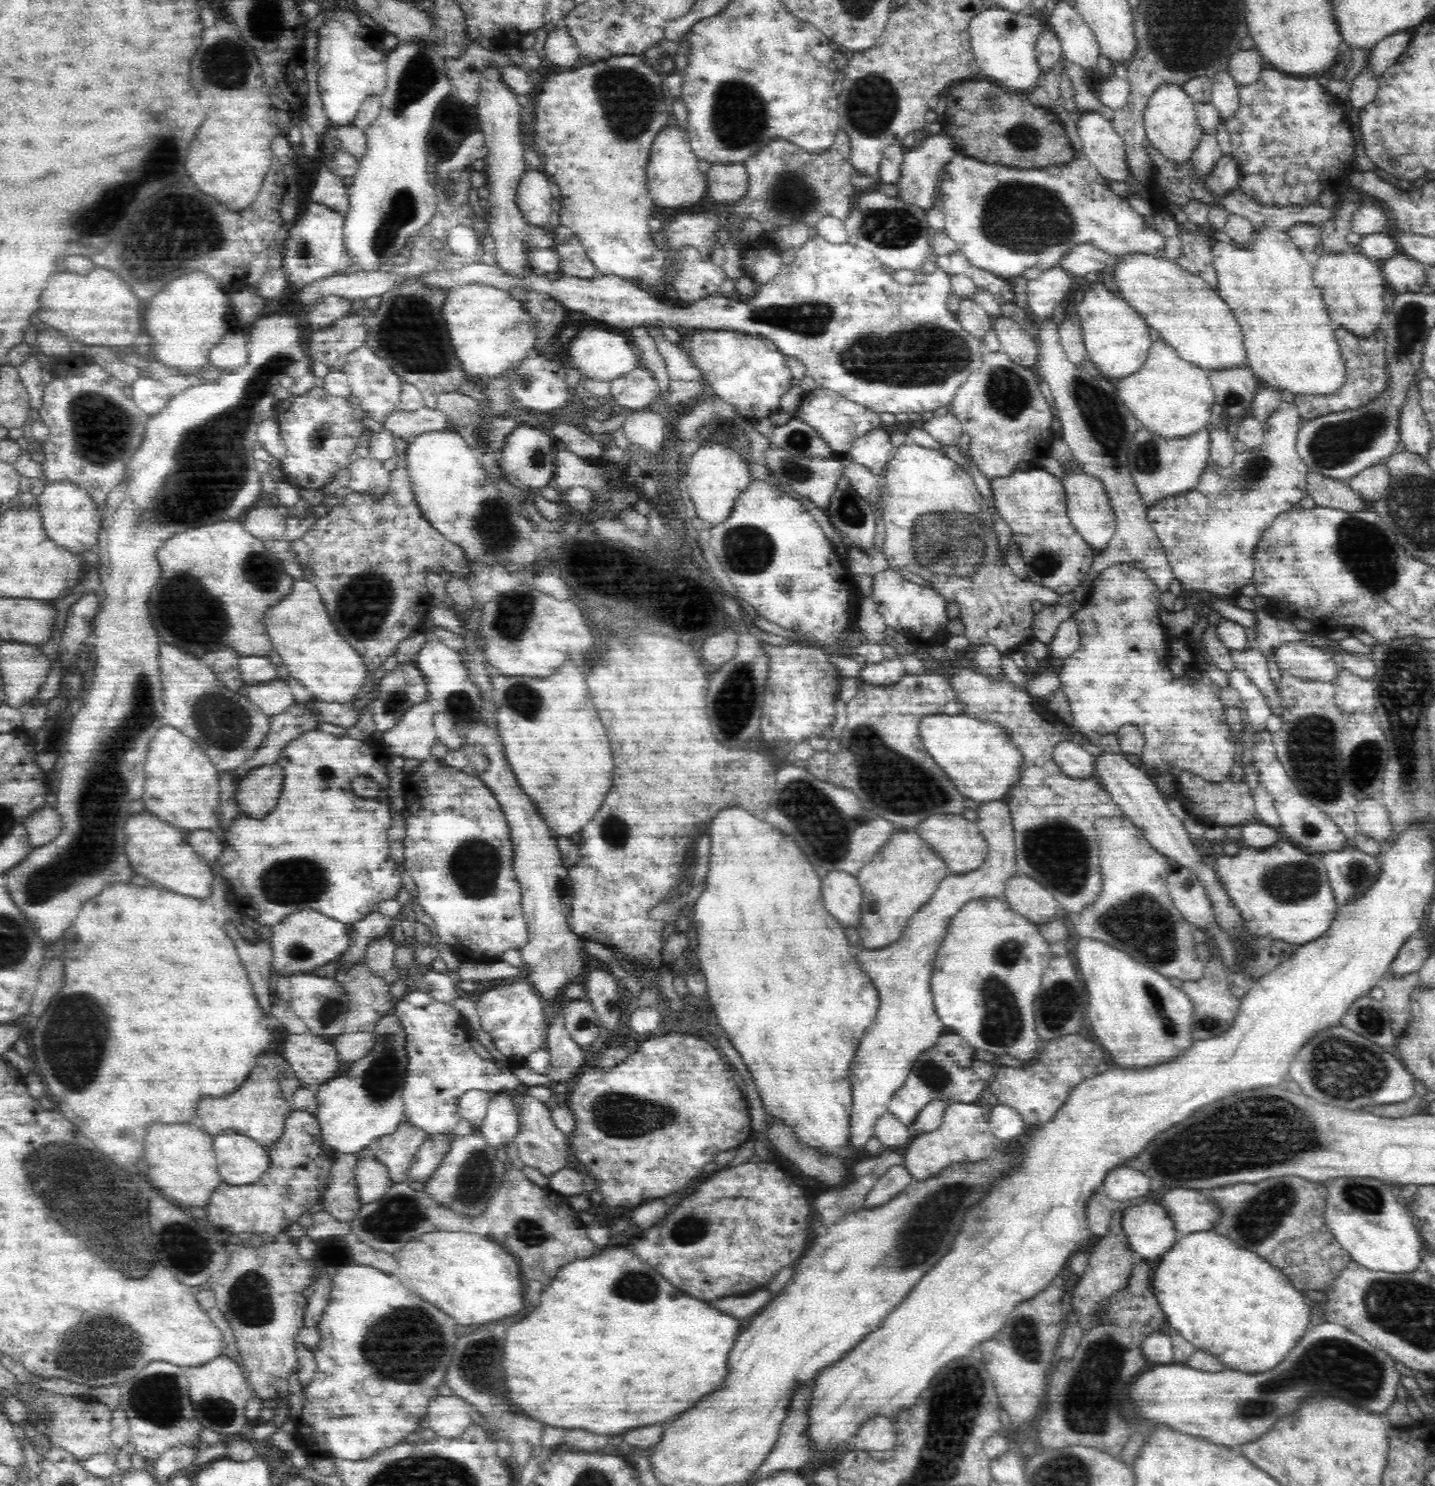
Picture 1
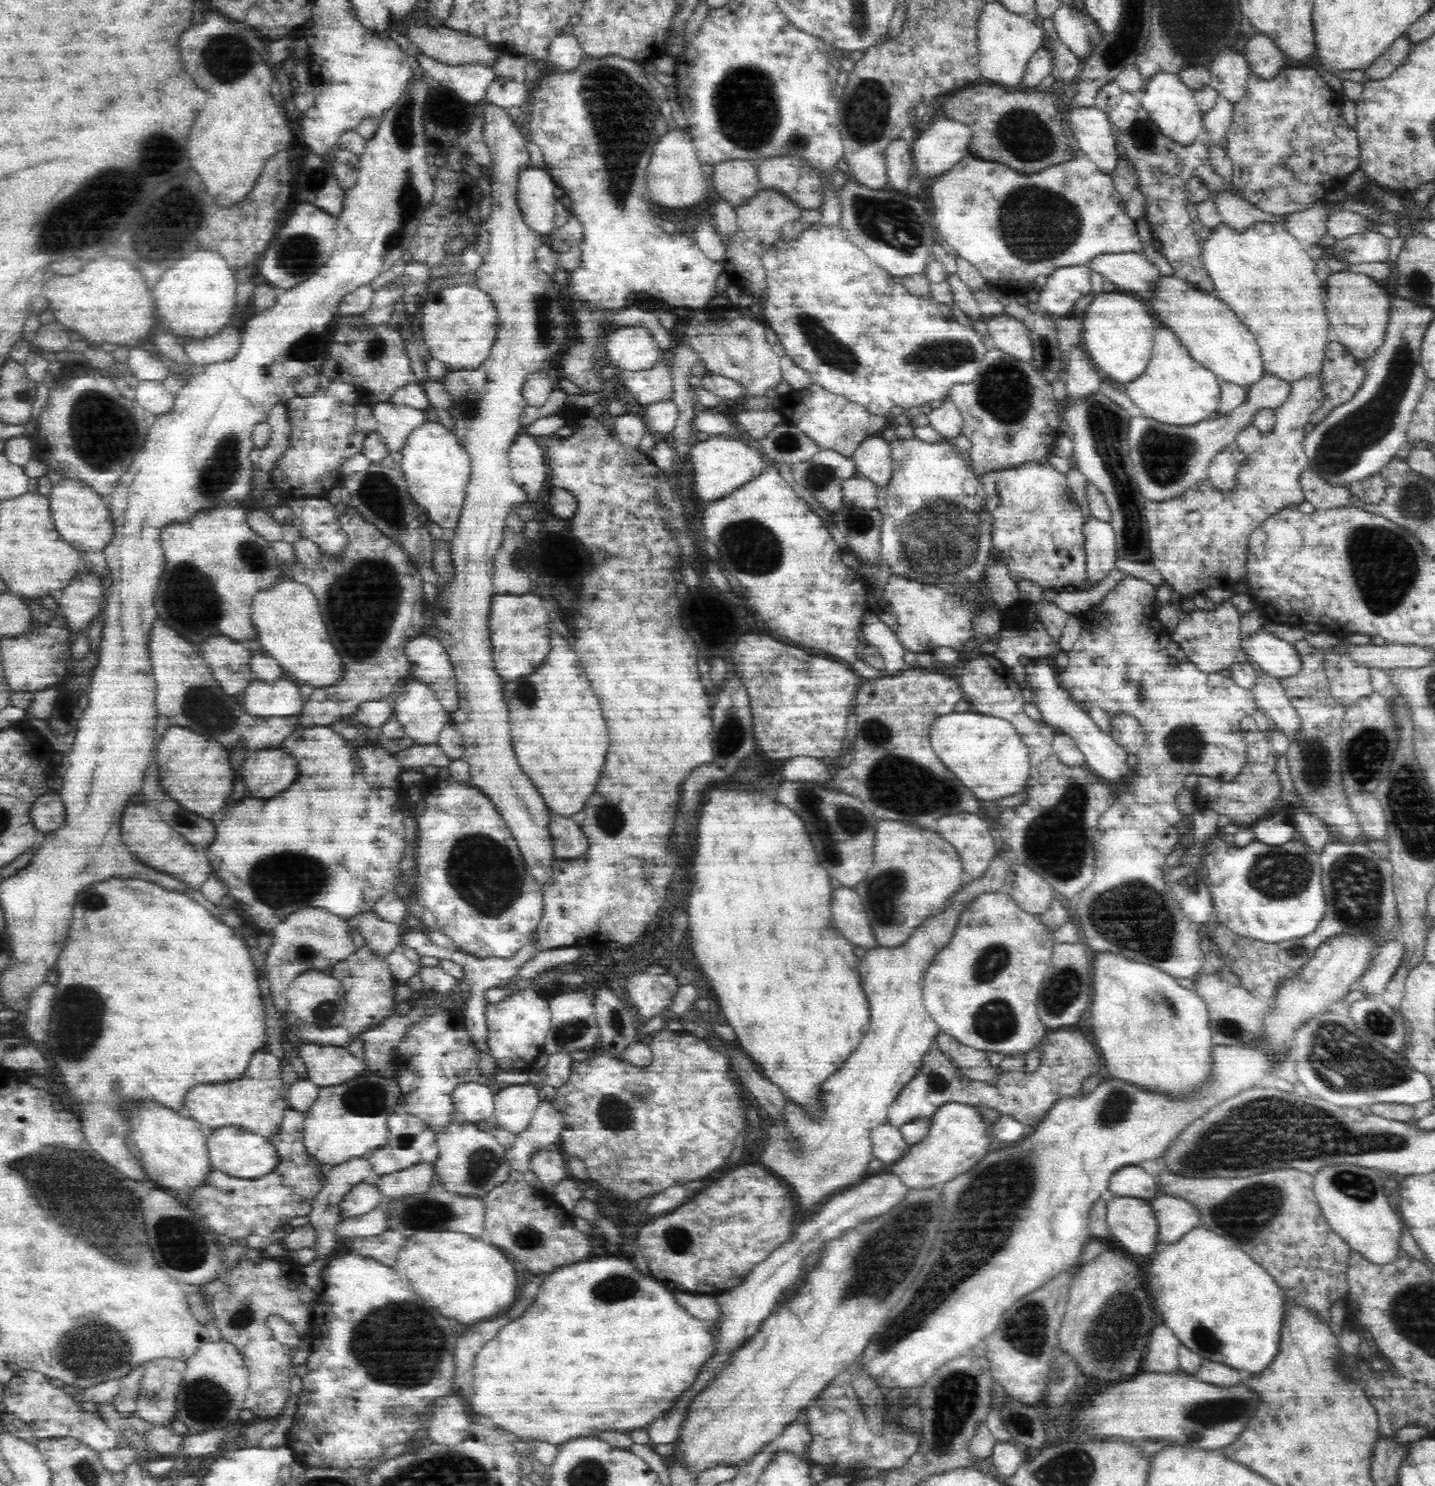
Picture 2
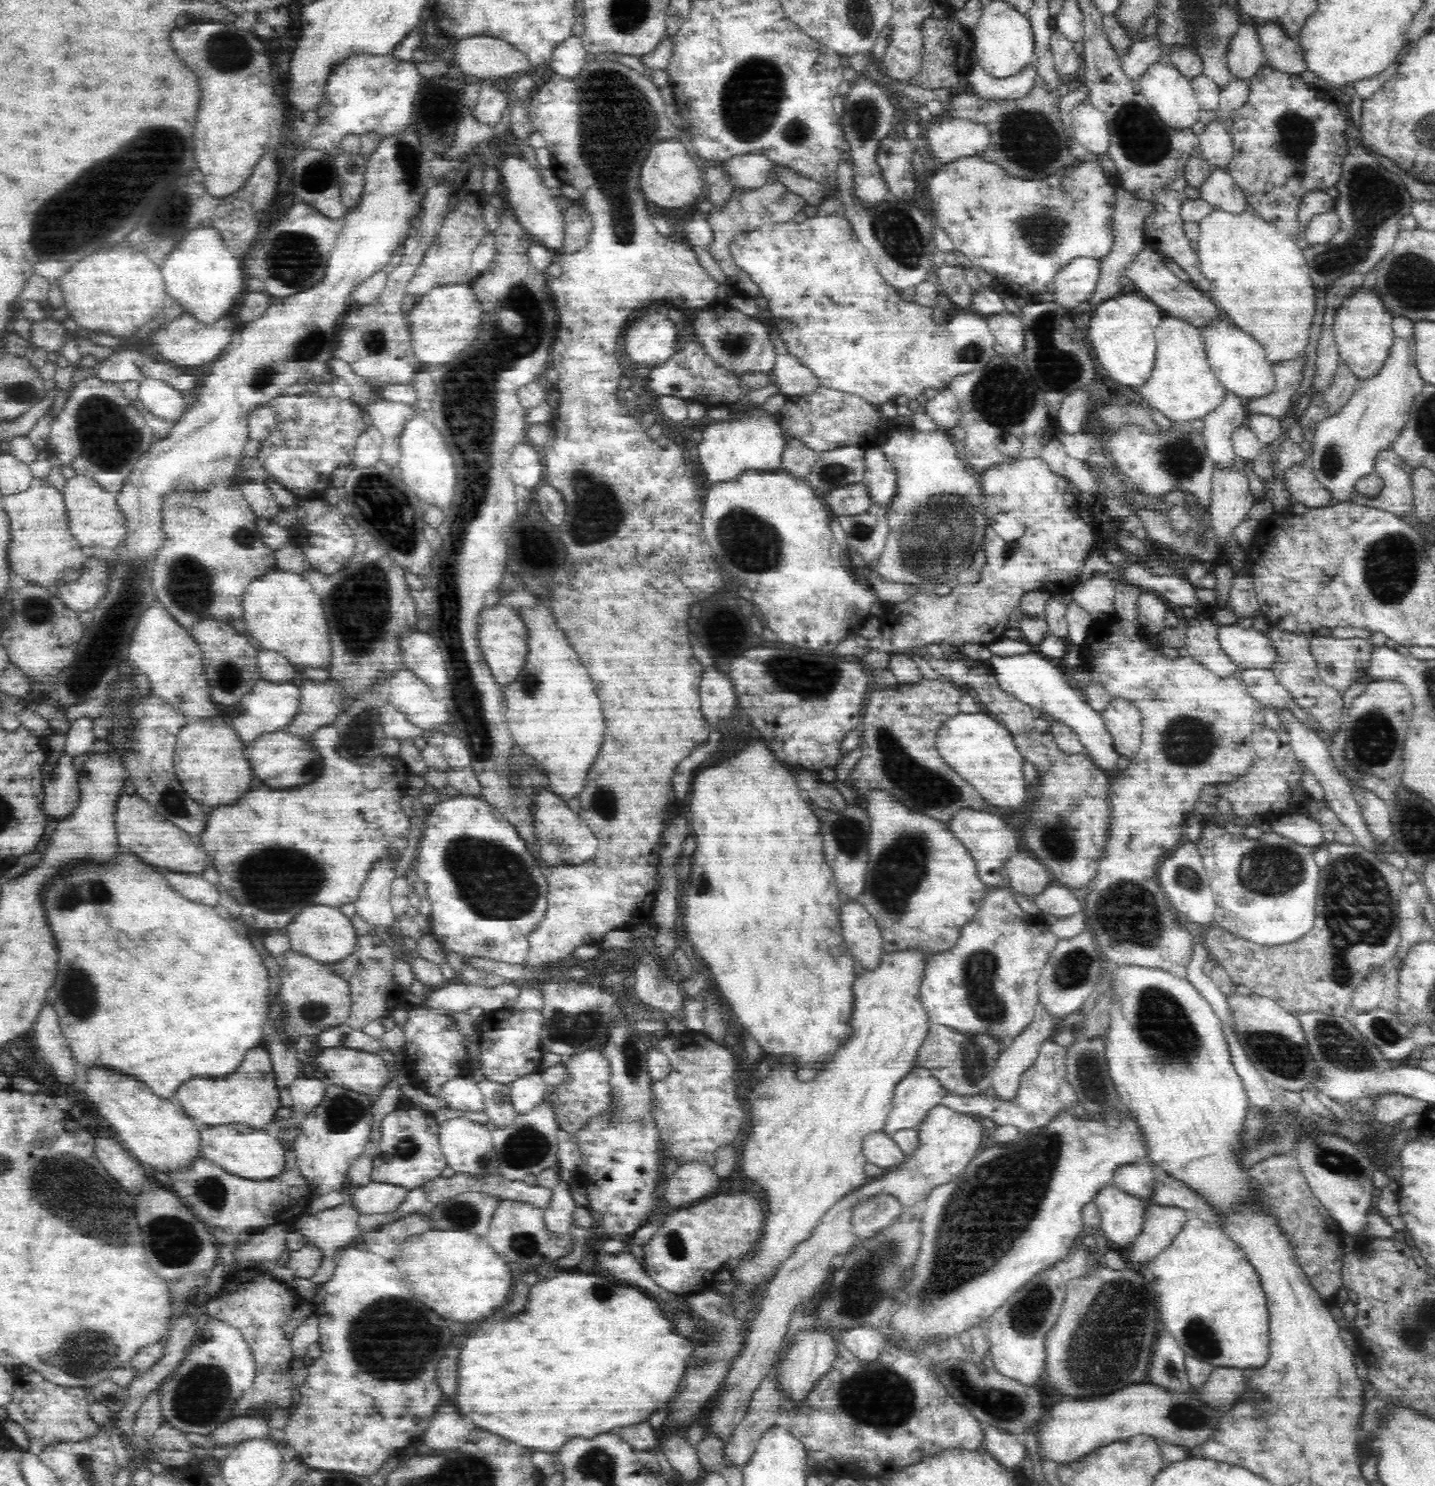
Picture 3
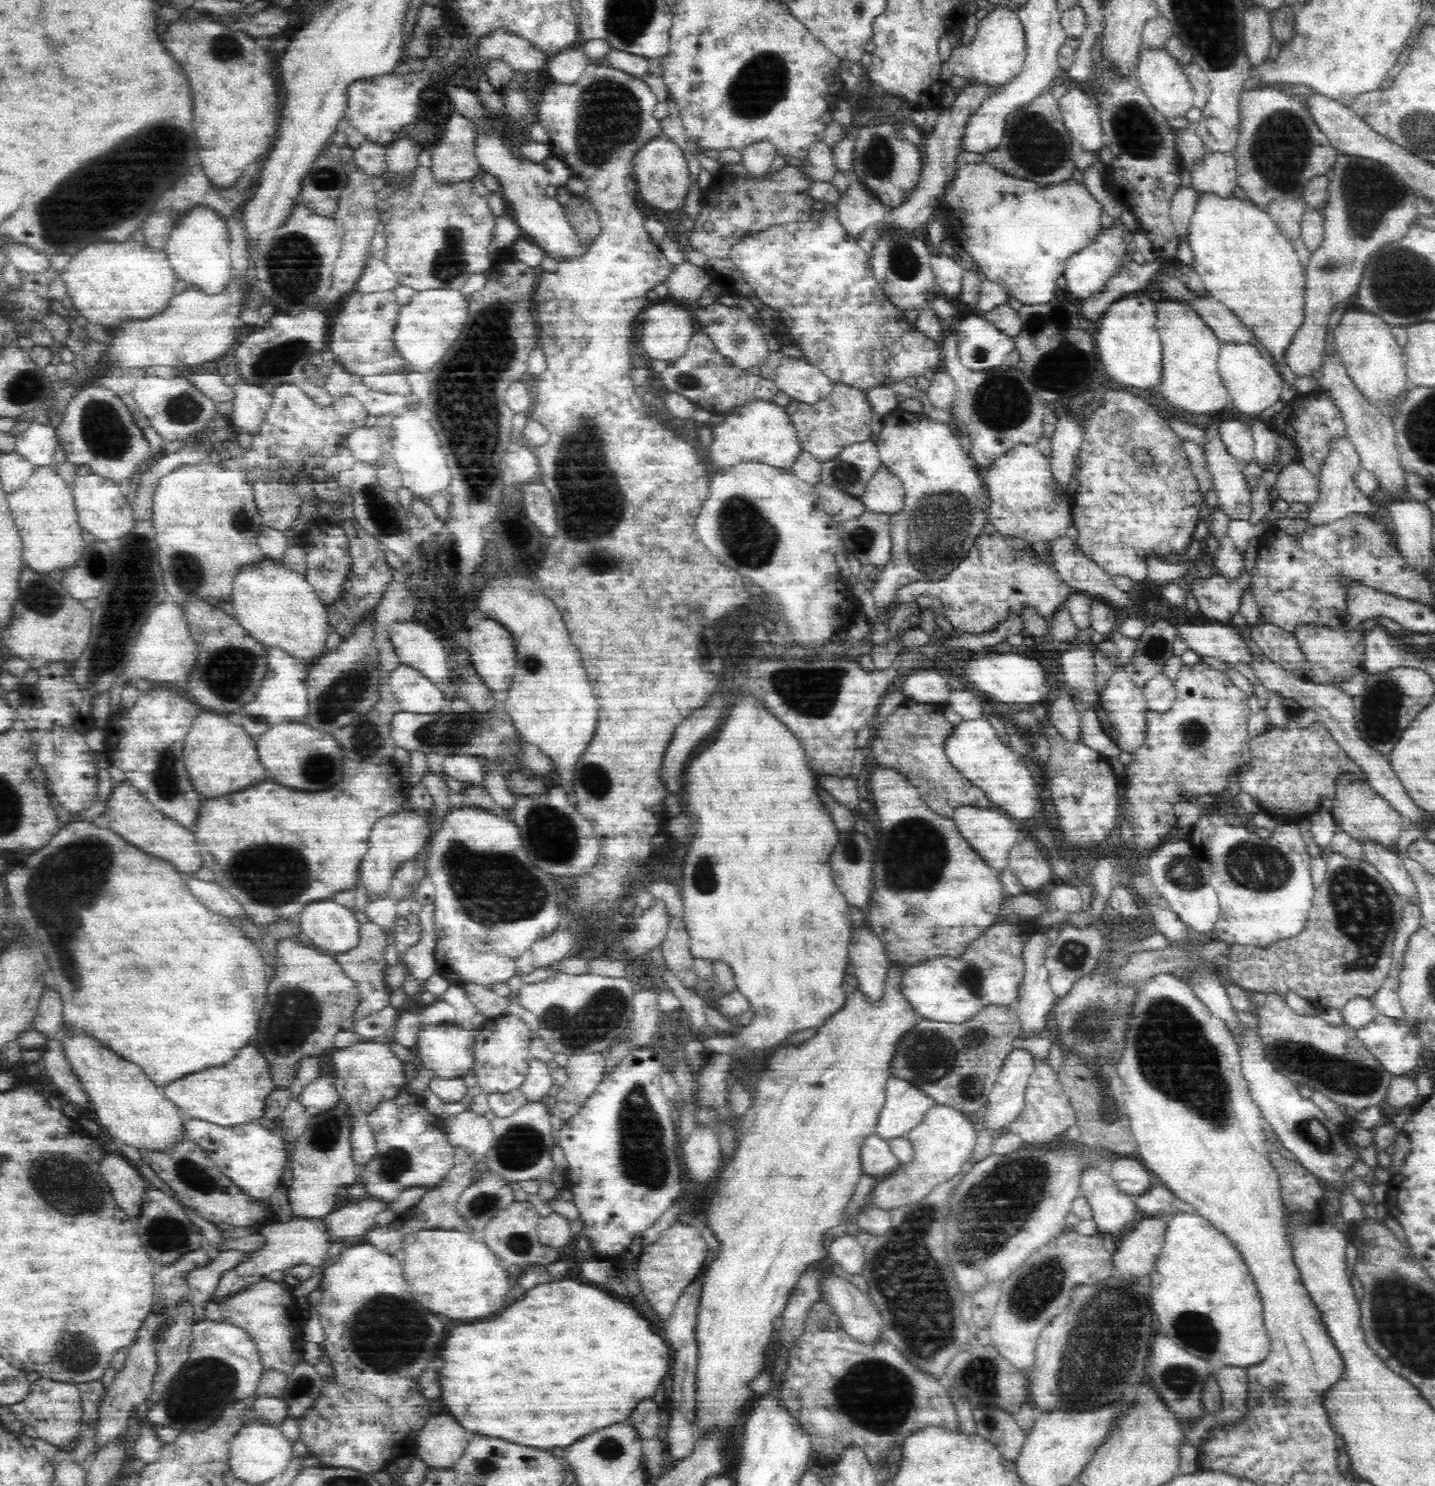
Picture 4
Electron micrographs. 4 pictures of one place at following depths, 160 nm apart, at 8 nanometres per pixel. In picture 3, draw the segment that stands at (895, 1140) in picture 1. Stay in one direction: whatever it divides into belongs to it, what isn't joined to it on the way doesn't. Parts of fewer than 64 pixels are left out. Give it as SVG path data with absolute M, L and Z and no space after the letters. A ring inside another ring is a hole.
M882 1130L867 1134L861 1146L867 1163L876 1165L881 1172L900 1165L906 1158L891 1135Z

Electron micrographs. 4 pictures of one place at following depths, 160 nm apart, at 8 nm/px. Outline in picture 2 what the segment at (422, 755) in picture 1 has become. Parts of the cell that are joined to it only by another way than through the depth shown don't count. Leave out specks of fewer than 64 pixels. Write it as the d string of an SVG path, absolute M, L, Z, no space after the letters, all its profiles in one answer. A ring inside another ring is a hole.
M410 676L399 677L385 698L392 704L394 716L404 726L406 735L419 743L437 743L438 738L446 728L452 724L450 711L446 710L438 696L426 684Z

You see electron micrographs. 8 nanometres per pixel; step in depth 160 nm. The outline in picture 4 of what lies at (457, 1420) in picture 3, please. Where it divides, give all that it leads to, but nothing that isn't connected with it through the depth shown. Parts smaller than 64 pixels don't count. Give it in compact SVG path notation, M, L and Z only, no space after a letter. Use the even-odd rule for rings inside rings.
M446 1414L432 1416L416 1436L416 1457L428 1470L453 1469L461 1459L470 1440L466 1432Z

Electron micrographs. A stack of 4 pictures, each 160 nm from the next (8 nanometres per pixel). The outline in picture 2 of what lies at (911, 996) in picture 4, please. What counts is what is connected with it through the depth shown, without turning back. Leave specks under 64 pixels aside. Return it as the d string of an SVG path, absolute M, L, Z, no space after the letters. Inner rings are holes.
M1003 887L1001 890L990 890L979 893L965 908L959 913L957 923L952 935L950 944L943 948L940 954L934 956L932 964L925 972L922 982L921 997L924 1008L930 1013L934 1022L938 1025L939 1030L947 1032L955 1036L962 1044L974 1047L978 1050L999 1051L1010 1054L1010 1052L1020 1052L1020 1050L1028 1050L1030 1046L1034 1046L1040 1038L1044 1038L1049 1031L1045 1024L1040 1020L1037 1013L1038 986L1042 982L1044 970L1050 964L1053 956L1053 948L1055 945L1053 930L1041 919L1041 913L1032 913L1024 910L1021 904Z

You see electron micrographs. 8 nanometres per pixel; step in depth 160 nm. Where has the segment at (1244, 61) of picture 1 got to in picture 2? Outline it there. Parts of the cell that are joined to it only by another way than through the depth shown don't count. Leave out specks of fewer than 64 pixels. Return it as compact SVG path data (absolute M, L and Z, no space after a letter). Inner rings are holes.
M1255 30L1245 45L1251 70L1265 76L1275 77L1283 70L1297 67L1300 58L1284 52L1273 38L1265 32Z

